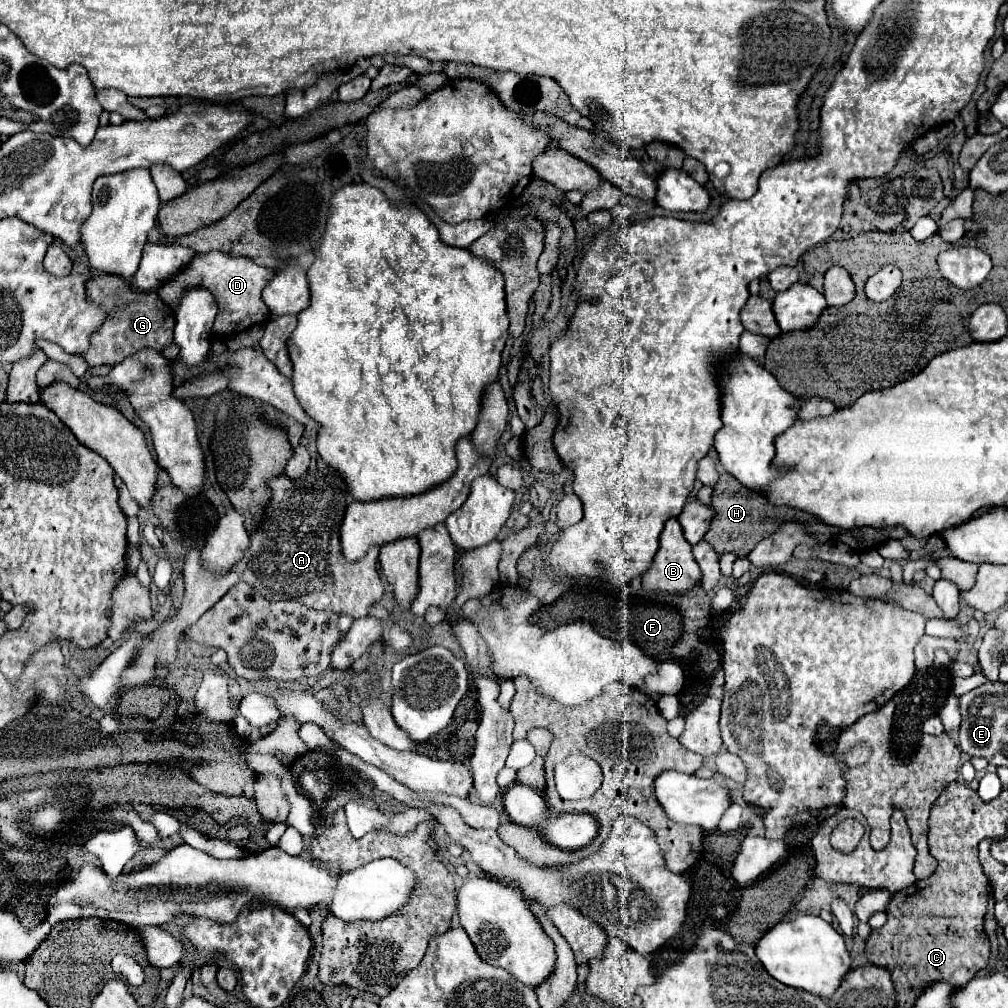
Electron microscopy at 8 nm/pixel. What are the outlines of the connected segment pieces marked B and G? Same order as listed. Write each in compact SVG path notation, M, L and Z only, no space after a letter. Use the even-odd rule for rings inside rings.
M675 518L667 520L665 528L661 532L661 538L659 538L659 550L655 554L653 566L643 576L643 588L647 592L665 592L665 594L673 594L673 596L683 596L689 590L693 590L699 582L701 582L701 570L691 554L691 544L685 542L679 522Z
M101 274L87 282L87 298L93 304L107 310L107 316L101 328L97 328L89 336L91 344L85 350L85 354L77 354L87 362L87 366L101 366L101 364L115 366L123 362L123 358L135 354L137 350L143 350L143 348L163 350L173 342L173 312L157 296L157 292L151 292L151 290L141 292L131 284L127 284L125 280L121 280L119 276Z

